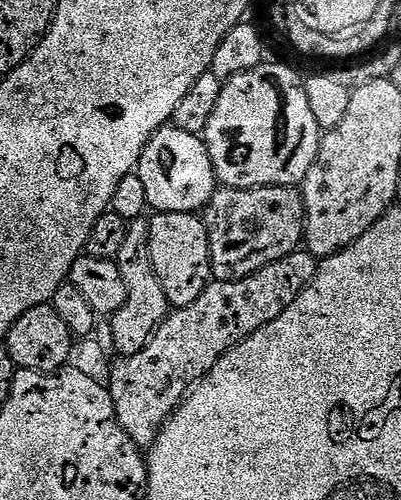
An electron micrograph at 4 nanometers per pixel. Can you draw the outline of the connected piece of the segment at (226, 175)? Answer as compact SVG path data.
M269 63L256 65L251 71L232 74L222 84L219 103L215 103L215 115L211 115L203 134L205 146L208 147L211 155L213 169L217 172L217 180L227 189L267 189L275 185L300 186L311 171L321 150L323 131L311 131L309 143L277 145L277 161L275 161L273 133L269 131L269 127L275 127L273 115L277 111L277 101L273 89L263 81L263 75L269 75Z

